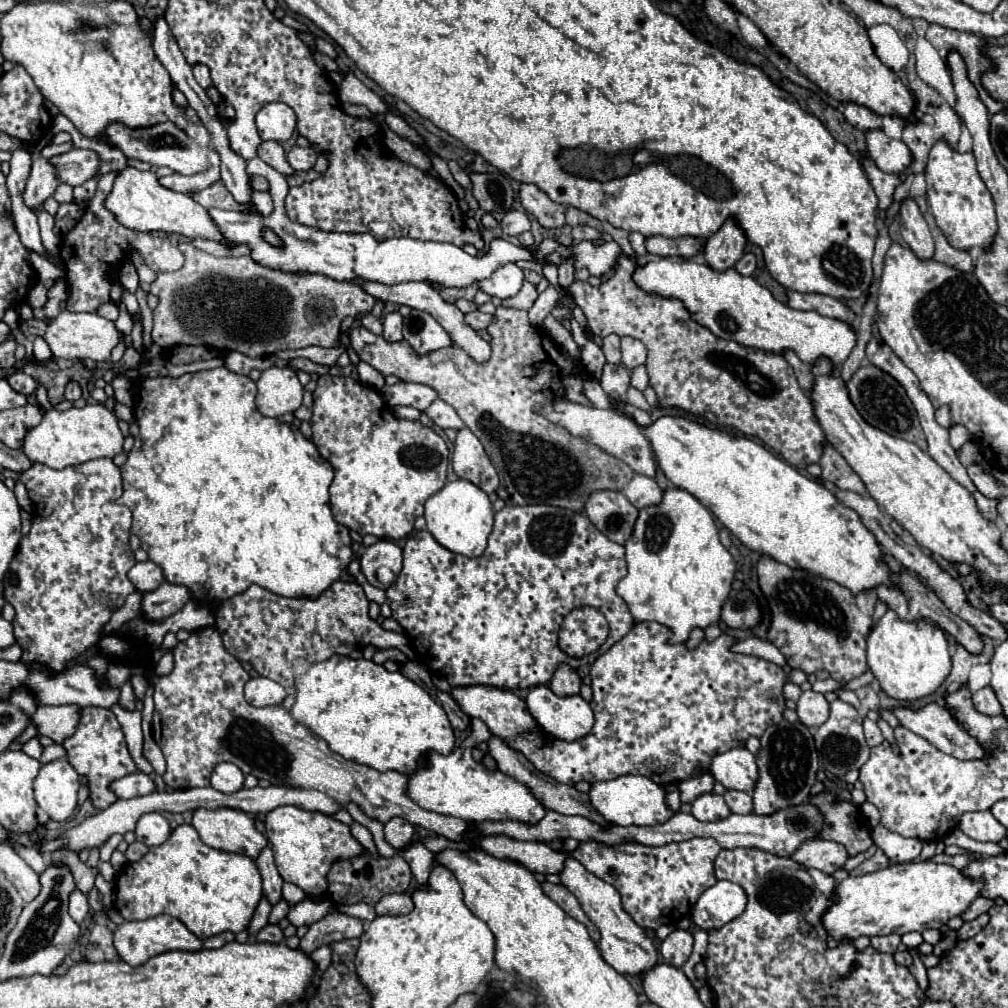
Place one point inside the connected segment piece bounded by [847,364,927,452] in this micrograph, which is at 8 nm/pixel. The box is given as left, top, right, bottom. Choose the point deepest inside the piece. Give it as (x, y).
(880, 399)

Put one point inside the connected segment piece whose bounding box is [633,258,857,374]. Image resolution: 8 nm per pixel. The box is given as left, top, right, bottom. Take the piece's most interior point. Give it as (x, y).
(736, 308)

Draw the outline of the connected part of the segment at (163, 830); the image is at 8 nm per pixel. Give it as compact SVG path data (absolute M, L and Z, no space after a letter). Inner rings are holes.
M159 812L143 814L141 820L137 822L137 828L135 828L137 840L147 846L163 844L169 838L169 834L171 834L171 826L169 826L167 818L163 818Z

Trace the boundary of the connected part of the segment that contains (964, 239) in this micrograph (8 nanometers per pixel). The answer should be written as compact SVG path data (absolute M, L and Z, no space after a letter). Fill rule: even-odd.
M945 140L935 142L935 146L929 152L925 180L927 180L927 202L937 220L937 226L947 236L949 244L959 250L969 250L973 246L987 248L997 232L995 206L991 192L983 184L975 168L973 154L971 152L961 154L953 150Z

